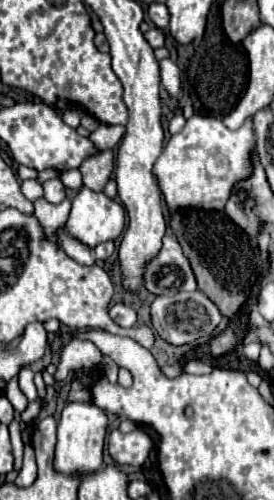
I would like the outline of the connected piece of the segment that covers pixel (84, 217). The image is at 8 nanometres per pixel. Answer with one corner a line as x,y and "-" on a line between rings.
82,187
76,193
66,221
70,235
90,249
94,249
98,243
118,239
124,231
124,225
124,207
116,199
106,197
102,191
96,193
88,187

